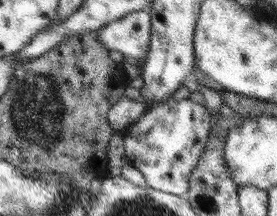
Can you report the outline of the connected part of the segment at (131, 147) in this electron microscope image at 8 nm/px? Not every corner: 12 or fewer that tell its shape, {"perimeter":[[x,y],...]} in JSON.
{"perimeter":[[169,100],[120,132],[151,188],[185,196],[211,115]]}

